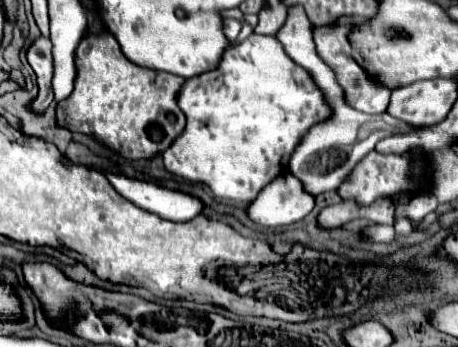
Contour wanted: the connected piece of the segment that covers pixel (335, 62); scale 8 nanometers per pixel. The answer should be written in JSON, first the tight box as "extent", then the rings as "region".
{"extent":[312,22,390,114],"region":[[[330,22],[326,26],[314,26],[312,32],[314,32],[314,42],[316,42],[316,52],[336,74],[336,80],[344,90],[344,98],[346,98],[348,106],[352,106],[354,110],[372,112],[372,114],[386,112],[386,106],[388,106],[388,100],[390,100],[390,90],[386,86],[382,86],[382,82],[370,78],[370,74],[366,74],[362,64],[352,56],[350,42],[348,42],[350,30],[354,30],[354,24]]]}

